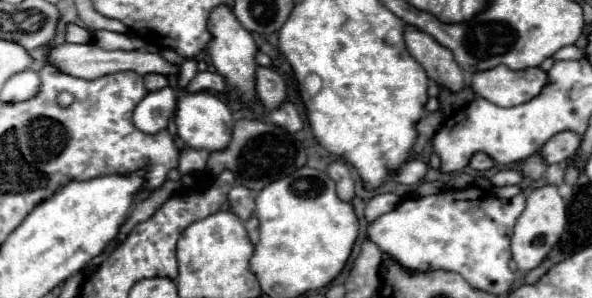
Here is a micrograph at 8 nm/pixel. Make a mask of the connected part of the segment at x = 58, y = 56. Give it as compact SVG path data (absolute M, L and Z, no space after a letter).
M63 43L63 45L55 45L55 47L49 47L47 49L47 63L49 65L55 65L59 71L71 75L71 77L81 77L81 79L87 79L87 81L93 81L93 79L99 79L103 75L109 75L109 73L119 73L119 71L135 71L135 73L141 73L141 75L147 75L147 73L159 73L159 75L179 75L179 65L175 63L169 63L165 61L159 53L149 53L145 49L135 49L135 51L105 51L93 43L89 45L71 45L71 43Z

